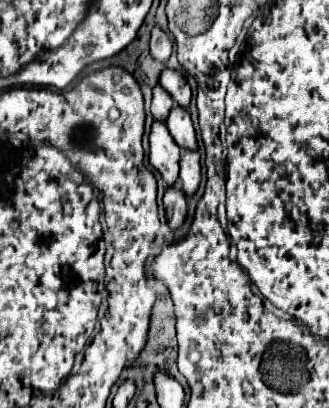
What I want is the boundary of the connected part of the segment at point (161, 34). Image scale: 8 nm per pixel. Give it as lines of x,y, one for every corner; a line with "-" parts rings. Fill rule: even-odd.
155,25
153,31
151,31
151,55
157,61
165,63
169,59
171,51
173,51
173,39
161,27

